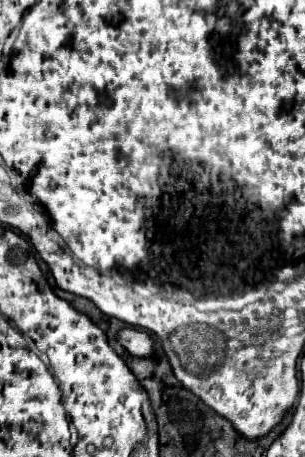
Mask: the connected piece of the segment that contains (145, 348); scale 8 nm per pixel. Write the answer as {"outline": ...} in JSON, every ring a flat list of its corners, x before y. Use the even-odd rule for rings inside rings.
{"outline":[[131,328,119,332,119,342,133,356,139,356,139,358,151,358,155,354,155,348,157,348,157,342,149,334,137,332,137,330,131,330]]}

